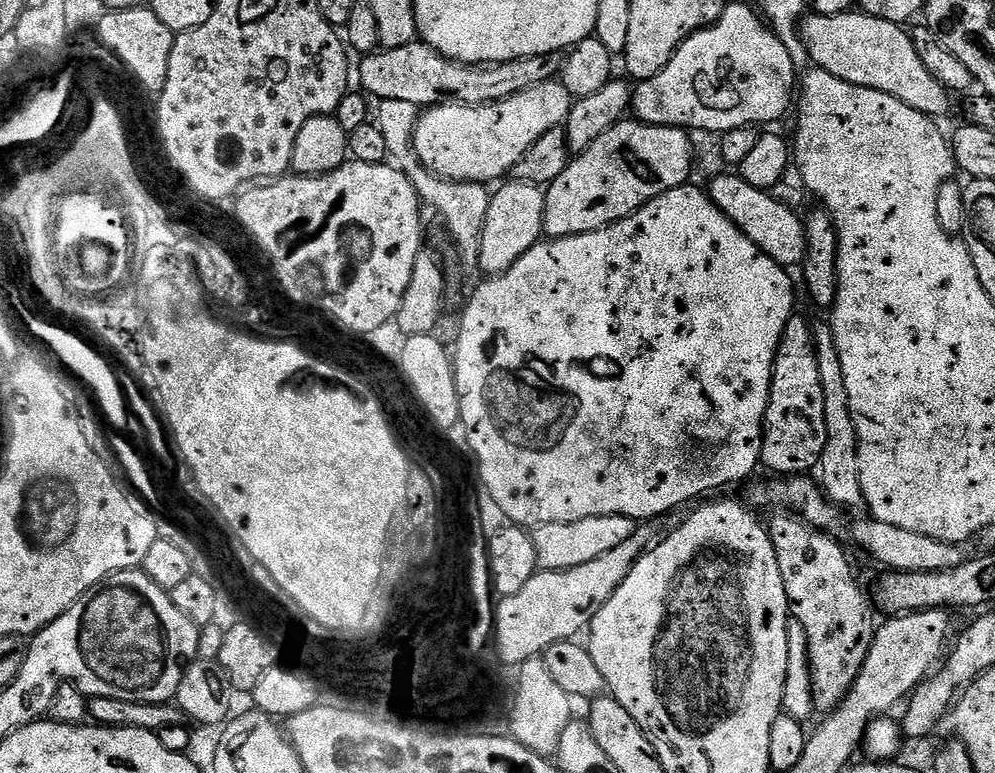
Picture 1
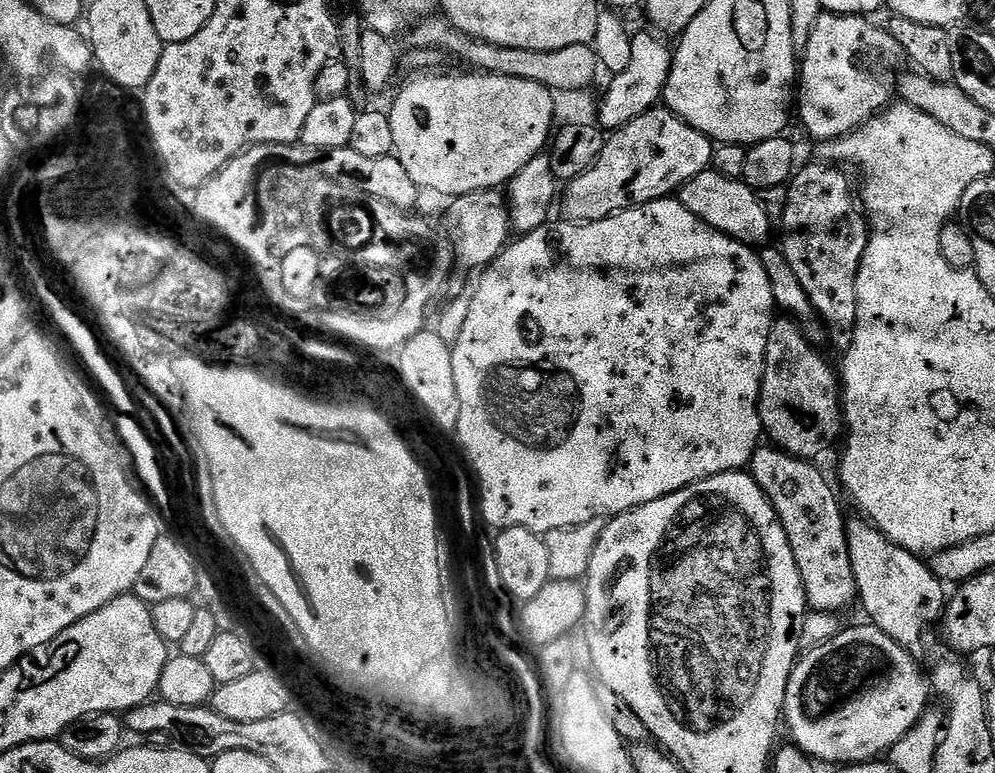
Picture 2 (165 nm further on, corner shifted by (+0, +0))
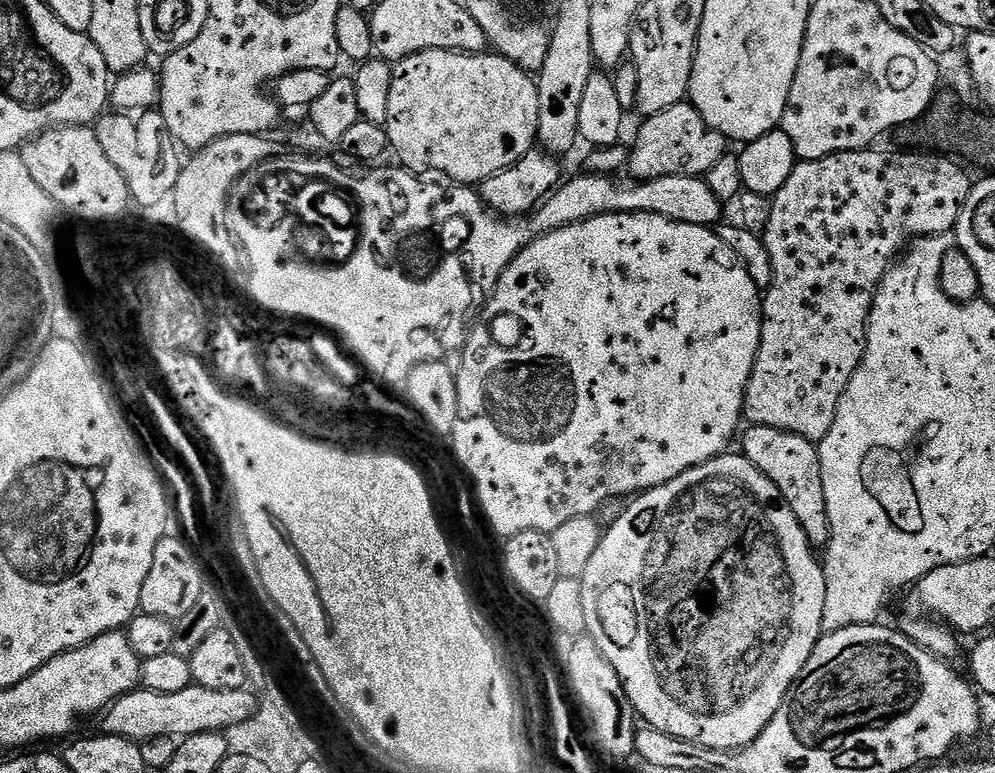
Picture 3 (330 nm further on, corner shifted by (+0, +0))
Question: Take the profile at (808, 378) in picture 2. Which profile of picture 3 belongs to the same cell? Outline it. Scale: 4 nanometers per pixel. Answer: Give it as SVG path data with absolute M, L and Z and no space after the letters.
M867 147L861 148L858 152L839 152L830 154L826 158L799 161L790 174L790 178L786 178L786 186L782 186L782 190L778 190L776 195L771 197L770 222L766 222L762 239L770 254L770 262L774 266L774 278L771 286L762 296L764 321L758 346L758 358L754 362L754 370L750 374L750 382L744 399L744 420L749 425L774 426L778 430L798 434L813 442L824 440L826 434L830 434L830 428L834 426L834 420L838 414L838 402L842 402L842 394L846 386L850 386L850 378L854 378L854 370L858 370L864 357L868 337L868 315L882 278L913 240L919 240L921 236L940 236L944 232L952 232L962 214L962 206L972 192L973 177L968 177L959 168L961 165L951 156L919 150L872 151L876 150Z

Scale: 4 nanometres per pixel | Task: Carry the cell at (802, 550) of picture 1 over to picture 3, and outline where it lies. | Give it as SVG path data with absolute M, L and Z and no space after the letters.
M753 424L747 430L748 433L743 433L743 456L758 470L762 470L762 474L766 474L774 486L778 486L786 506L794 518L798 518L798 526L802 526L813 549L823 549L830 538L830 514L826 514L826 490L822 490L819 447L811 440L786 430L778 430L774 426Z

